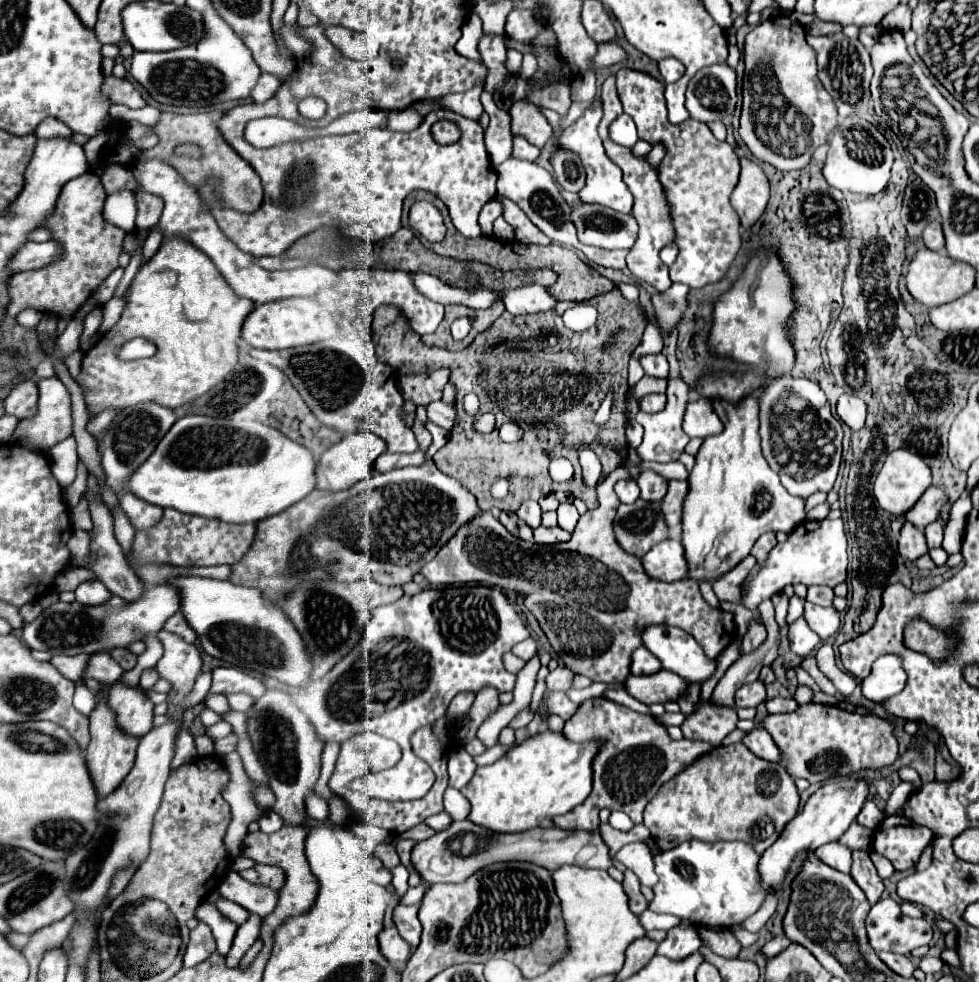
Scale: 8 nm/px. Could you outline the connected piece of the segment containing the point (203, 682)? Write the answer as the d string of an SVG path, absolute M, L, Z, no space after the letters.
M207 671L207 673L201 673L201 675L197 677L197 681L195 681L195 687L193 687L191 695L185 699L185 705L187 705L187 707L191 707L191 705L201 703L201 701L207 697L209 687L211 687L211 673Z

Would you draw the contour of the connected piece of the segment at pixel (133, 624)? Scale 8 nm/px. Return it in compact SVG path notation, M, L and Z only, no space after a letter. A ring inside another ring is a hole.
M157 585L143 591L141 599L125 601L113 595L103 605L87 607L77 601L65 603L57 601L43 609L43 613L23 627L23 641L31 649L49 651L51 655L79 655L79 653L99 653L113 647L129 647L135 641L141 641L145 635L157 633L163 629L165 621L175 615L181 607L181 597L177 587Z

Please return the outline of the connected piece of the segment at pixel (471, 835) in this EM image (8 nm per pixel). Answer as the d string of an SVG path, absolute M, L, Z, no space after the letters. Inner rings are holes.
M453 821L433 837L419 841L411 851L411 865L421 875L423 883L461 883L481 867L495 861L533 861L549 871L561 865L579 865L591 869L609 869L609 847L599 829L595 831L569 831L569 829L537 829L523 831L521 835L493 835L469 821Z

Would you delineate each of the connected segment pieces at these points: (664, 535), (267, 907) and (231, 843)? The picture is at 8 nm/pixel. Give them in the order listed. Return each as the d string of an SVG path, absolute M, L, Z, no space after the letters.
M637 499L631 505L621 505L615 519L615 533L625 551L643 557L653 545L669 539L661 503Z
M233 871L227 873L219 891L225 899L241 905L243 909L247 909L249 913L255 913L259 917L269 915L269 911L273 911L273 907L277 905L277 891L269 891L267 887L251 885L245 879L241 879L239 873L233 873Z
M233 751L227 755L229 761L229 773L231 783L223 793L223 799L231 805L231 823L225 835L225 847L228 855L232 858L239 856L240 845L247 833L247 825L261 817L261 809L253 801L251 793L251 781L245 775L243 763L239 759L239 753Z

